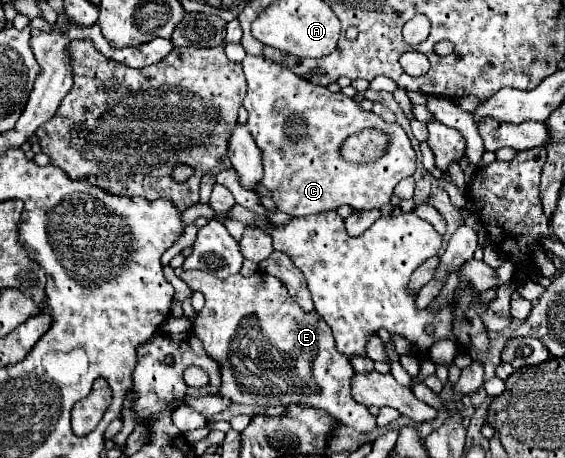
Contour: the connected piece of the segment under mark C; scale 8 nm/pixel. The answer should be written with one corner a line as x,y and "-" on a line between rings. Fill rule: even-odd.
245,56
243,72
247,78
247,96
243,100
245,110
249,110
247,128
263,154
263,168
265,176
261,184
273,194
273,200
281,212
291,216
309,216
321,214
327,210
337,210
339,206
347,204
357,210
373,210
387,204
393,196
393,188
407,176
415,172
415,150
399,124
387,124
377,114
365,112
353,98
345,96
343,92
333,94
323,86
315,86
305,78
291,72
287,66
281,66
263,56
-
365,128
381,130
389,136
387,150
377,162
347,162
339,156
339,146
353,134
359,134

